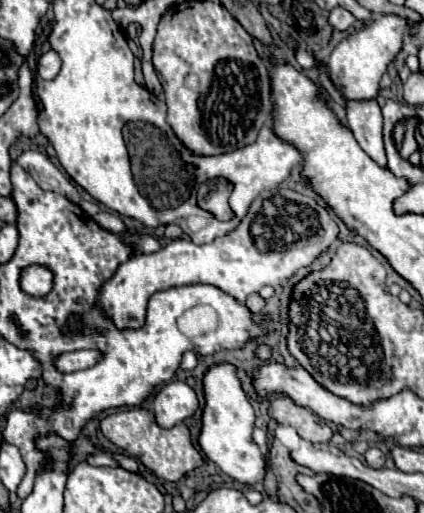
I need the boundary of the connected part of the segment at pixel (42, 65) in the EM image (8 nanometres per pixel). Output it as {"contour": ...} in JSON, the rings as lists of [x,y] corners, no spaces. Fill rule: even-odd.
{"contour":[[[48,51],[48,53],[44,53],[40,59],[38,59],[38,75],[42,77],[42,79],[54,79],[56,75],[58,75],[58,71],[60,71],[60,57],[58,57],[58,53],[54,53],[54,51]]]}

